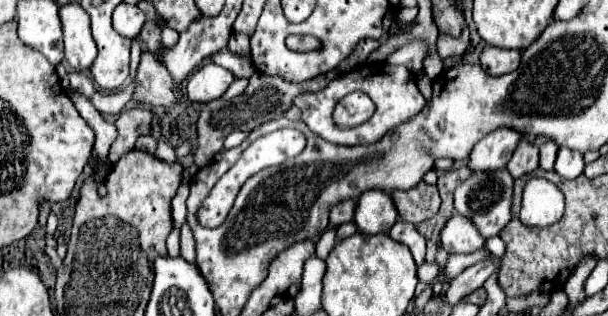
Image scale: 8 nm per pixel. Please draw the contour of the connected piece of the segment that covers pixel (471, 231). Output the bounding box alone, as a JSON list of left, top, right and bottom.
[440,215,484,253]

